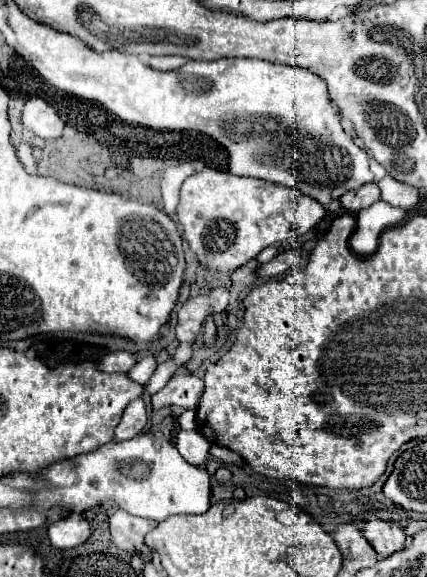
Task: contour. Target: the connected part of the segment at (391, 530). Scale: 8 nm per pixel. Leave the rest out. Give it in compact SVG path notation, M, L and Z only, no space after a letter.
M380 519L366 521L364 537L376 549L376 553L380 555L380 559L390 557L392 553L402 551L406 547L406 535L404 535L404 531L398 525L390 523L390 521L380 521Z

